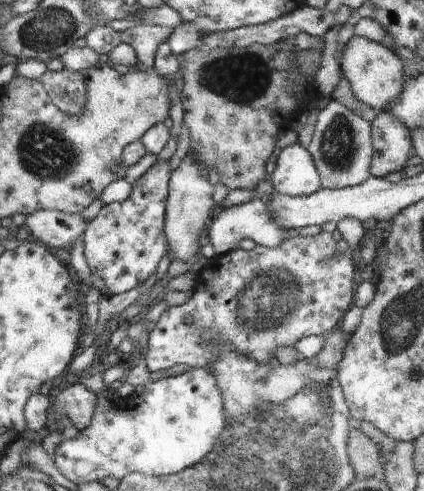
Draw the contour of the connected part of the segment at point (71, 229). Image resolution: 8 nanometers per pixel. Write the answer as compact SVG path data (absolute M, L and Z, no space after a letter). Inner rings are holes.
M43 209L38 210L37 213L29 214L25 220L23 228L27 228L29 234L37 241L43 242L45 246L70 248L79 236L83 236L87 225L88 221L83 220L81 213L68 215L56 210Z

